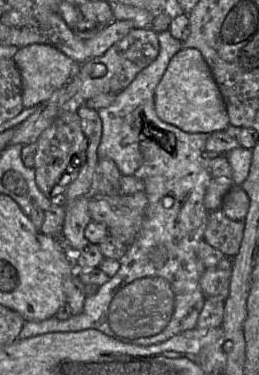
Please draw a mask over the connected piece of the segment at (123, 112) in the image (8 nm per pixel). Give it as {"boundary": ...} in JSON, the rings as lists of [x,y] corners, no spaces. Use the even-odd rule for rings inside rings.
{"boundary":[[[169,31],[161,32],[158,35],[158,42],[159,42],[159,54],[157,58],[144,70],[142,70],[134,80],[125,88],[123,91],[118,93],[115,96],[114,102],[105,108],[97,110],[98,115],[102,121],[102,137],[98,147],[98,156],[99,159],[109,158],[112,159],[115,164],[117,165],[119,171],[123,176],[132,176],[138,178],[143,181],[145,185],[144,192],[148,198],[148,206],[145,212],[145,218],[142,224],[142,227],[137,234],[134,241],[129,245],[126,254],[120,259],[119,264],[120,268],[117,273],[109,279],[107,283],[99,287],[99,290],[93,296],[88,296],[85,299],[83,310],[80,314],[72,315],[67,320],[58,320],[55,316],[45,319],[43,321],[29,321],[25,322],[20,334],[19,339],[28,339],[31,337],[47,334],[47,333],[57,333],[57,332],[78,332],[88,329],[97,330],[115,340],[126,344],[134,344],[138,346],[150,346],[155,344],[160,344],[165,342],[172,337],[183,333],[185,331],[191,330],[196,328],[197,326],[197,319],[198,316],[204,306],[205,303],[205,296],[203,295],[200,287],[199,287],[199,280],[203,272],[205,271],[205,267],[203,266],[201,260],[198,257],[197,250],[198,246],[201,241],[204,241],[203,235],[207,225],[209,212],[204,207],[204,196],[206,193],[206,189],[213,179],[210,174],[210,170],[205,168],[201,163],[201,154],[206,151],[205,145],[209,134],[189,134],[181,131],[179,128],[167,124],[163,122],[157,115],[155,111],[155,104],[154,104],[154,94],[155,89],[159,82],[161,81],[170,60],[180,51],[182,50],[182,42],[172,37]],[[144,124],[147,126],[147,130],[150,133],[158,133],[157,138],[162,139],[163,142],[159,142],[158,140],[154,139],[152,136],[146,137],[143,133],[144,131]]]}

